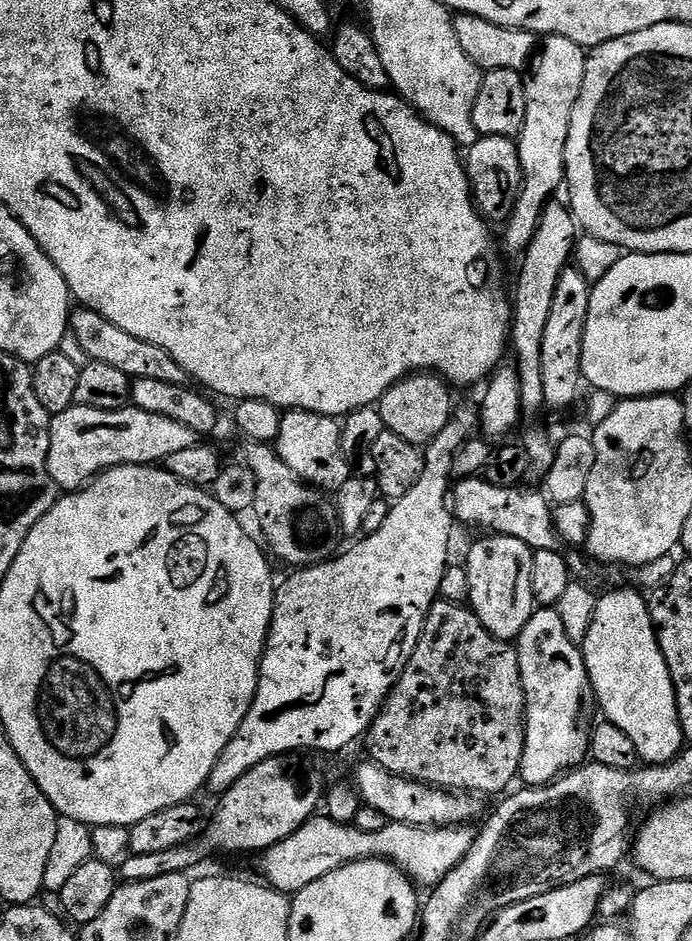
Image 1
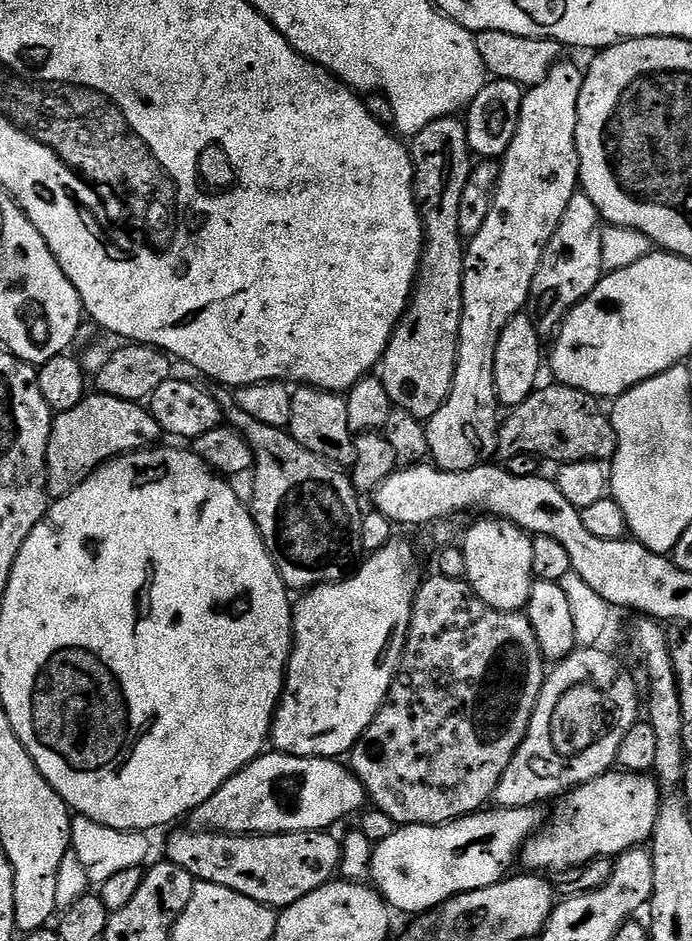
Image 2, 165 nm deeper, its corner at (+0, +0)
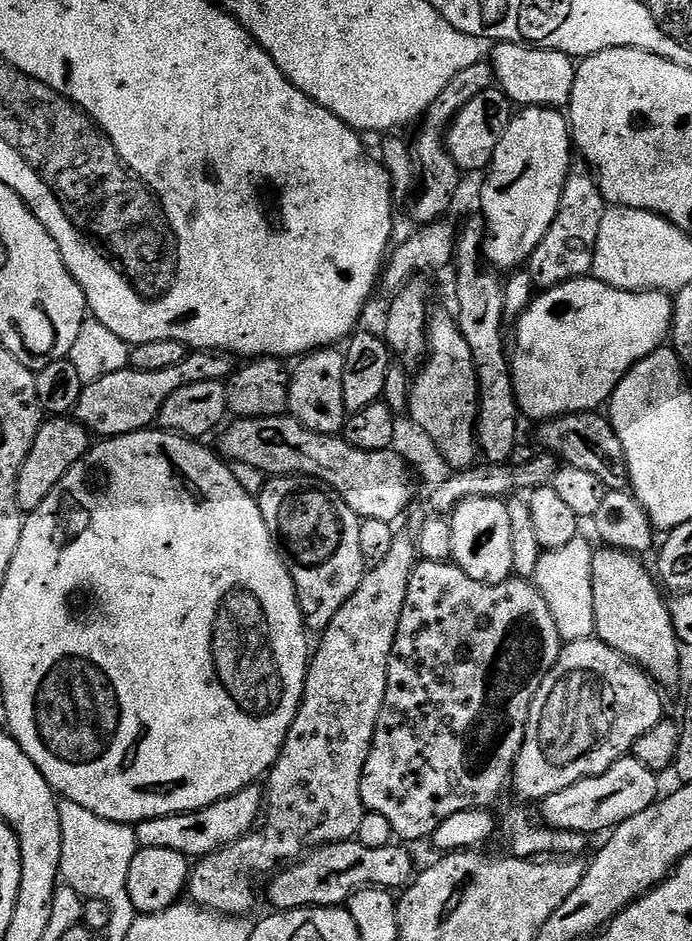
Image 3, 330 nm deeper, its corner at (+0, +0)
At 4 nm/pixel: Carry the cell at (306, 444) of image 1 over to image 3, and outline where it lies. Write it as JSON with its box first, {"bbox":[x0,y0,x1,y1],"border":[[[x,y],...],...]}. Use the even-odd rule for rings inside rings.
{"bbox":[288,347,346,436],"border":[[[335,347],[309,352],[295,361],[288,382],[288,412],[295,420],[323,436],[343,433],[346,413],[342,402],[344,352]]]}

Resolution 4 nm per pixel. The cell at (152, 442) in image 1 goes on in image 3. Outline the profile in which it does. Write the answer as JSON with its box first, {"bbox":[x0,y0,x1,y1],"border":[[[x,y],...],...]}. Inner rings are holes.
{"bbox":[16,418,90,514],"border":[[[75,418],[45,419],[43,423],[41,423],[38,434],[34,438],[34,446],[30,446],[30,454],[26,454],[26,462],[22,462],[22,470],[18,474],[16,497],[18,498],[20,511],[27,514],[38,510],[38,506],[42,506],[46,494],[50,494],[50,490],[54,490],[54,486],[58,486],[60,479],[86,455],[89,447],[90,433],[79,420]]]}

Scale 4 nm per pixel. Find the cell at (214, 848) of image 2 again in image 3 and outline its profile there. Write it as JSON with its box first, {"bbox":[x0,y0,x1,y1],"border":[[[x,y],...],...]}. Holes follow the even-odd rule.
{"bbox":[267,838,412,912],"border":[[[353,838],[343,840],[337,844],[324,844],[321,848],[313,848],[311,853],[303,858],[281,867],[267,881],[268,900],[273,909],[289,912],[295,908],[338,908],[347,905],[348,899],[363,888],[387,888],[389,890],[403,890],[412,883],[412,856],[404,848],[395,843],[382,846],[382,850],[370,850],[370,846],[362,846],[360,841]]]}

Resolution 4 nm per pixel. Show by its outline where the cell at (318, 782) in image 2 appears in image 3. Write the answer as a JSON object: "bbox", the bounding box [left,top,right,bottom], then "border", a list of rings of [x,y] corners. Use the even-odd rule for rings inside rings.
{"bbox":[135,786,264,858],"border":[[[256,786],[243,788],[232,796],[222,798],[196,812],[179,812],[173,816],[159,816],[143,820],[135,825],[136,843],[142,848],[178,850],[178,854],[189,858],[209,856],[235,840],[241,840],[257,827],[264,807],[264,792]]]}

